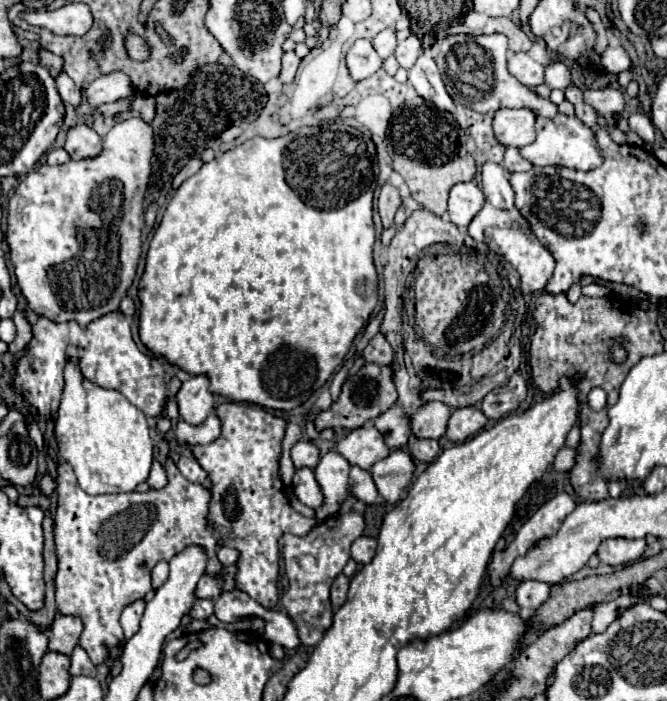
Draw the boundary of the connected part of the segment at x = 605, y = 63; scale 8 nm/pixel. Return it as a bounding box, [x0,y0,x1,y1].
[600,48,632,74]

